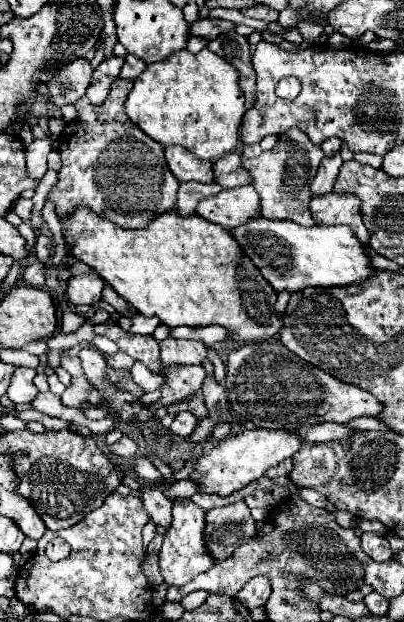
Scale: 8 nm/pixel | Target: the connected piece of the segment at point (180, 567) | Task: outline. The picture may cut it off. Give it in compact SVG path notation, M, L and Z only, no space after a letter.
M183 496L177 498L173 502L173 524L165 534L163 548L159 552L159 566L167 584L183 586L191 582L197 574L207 572L215 564L215 560L205 552L203 532L205 532L205 510L195 506L189 498L183 498Z

